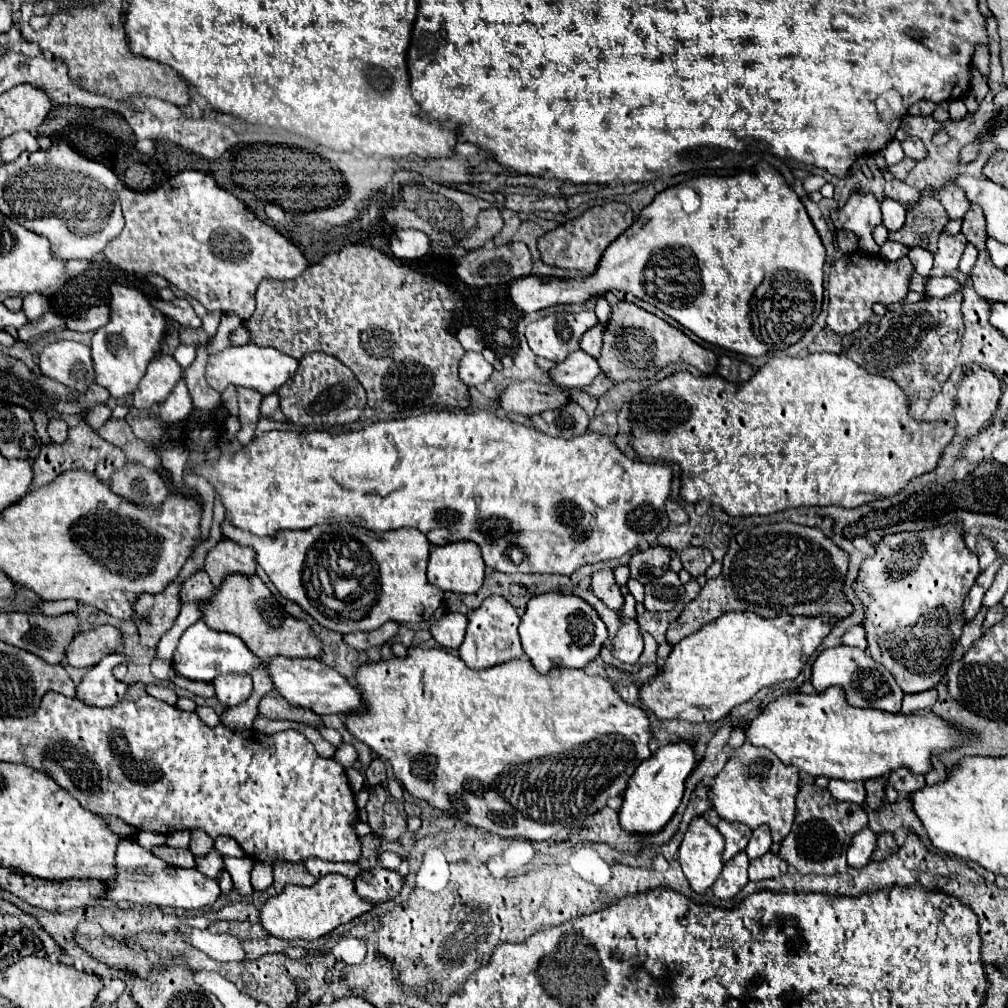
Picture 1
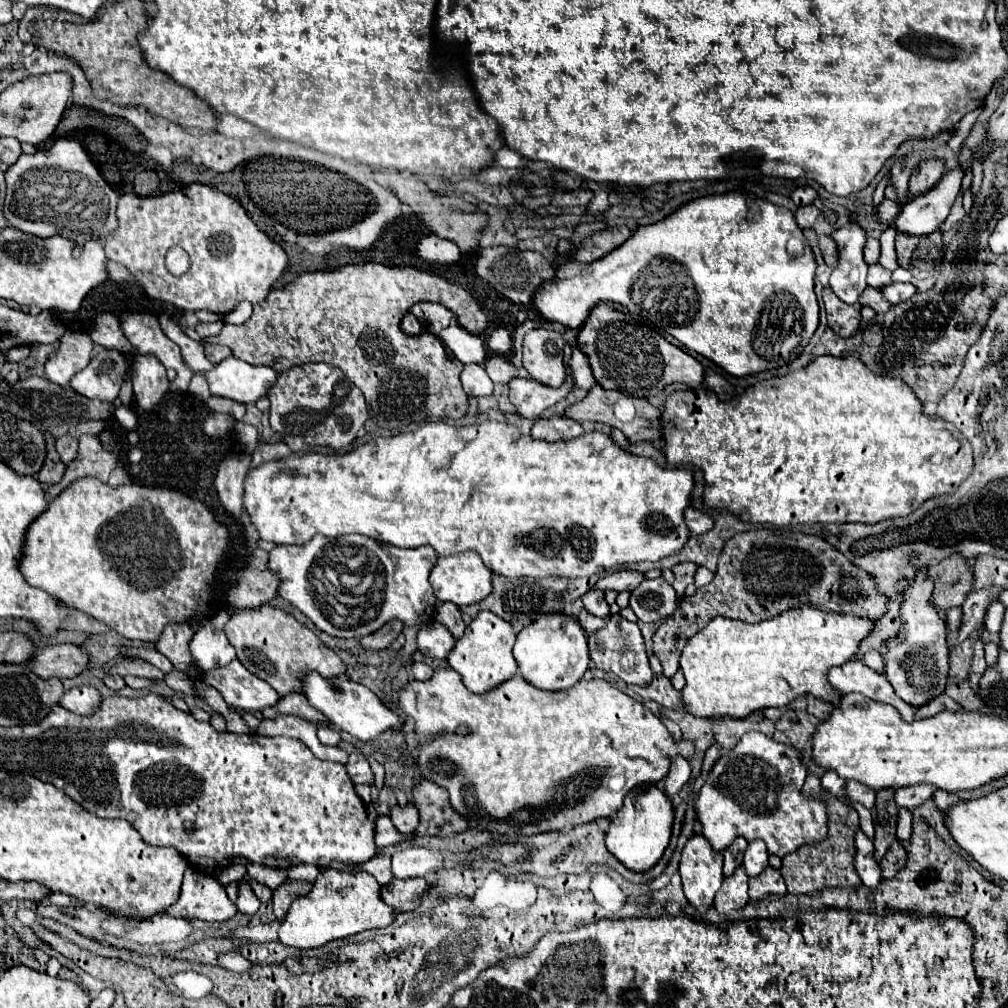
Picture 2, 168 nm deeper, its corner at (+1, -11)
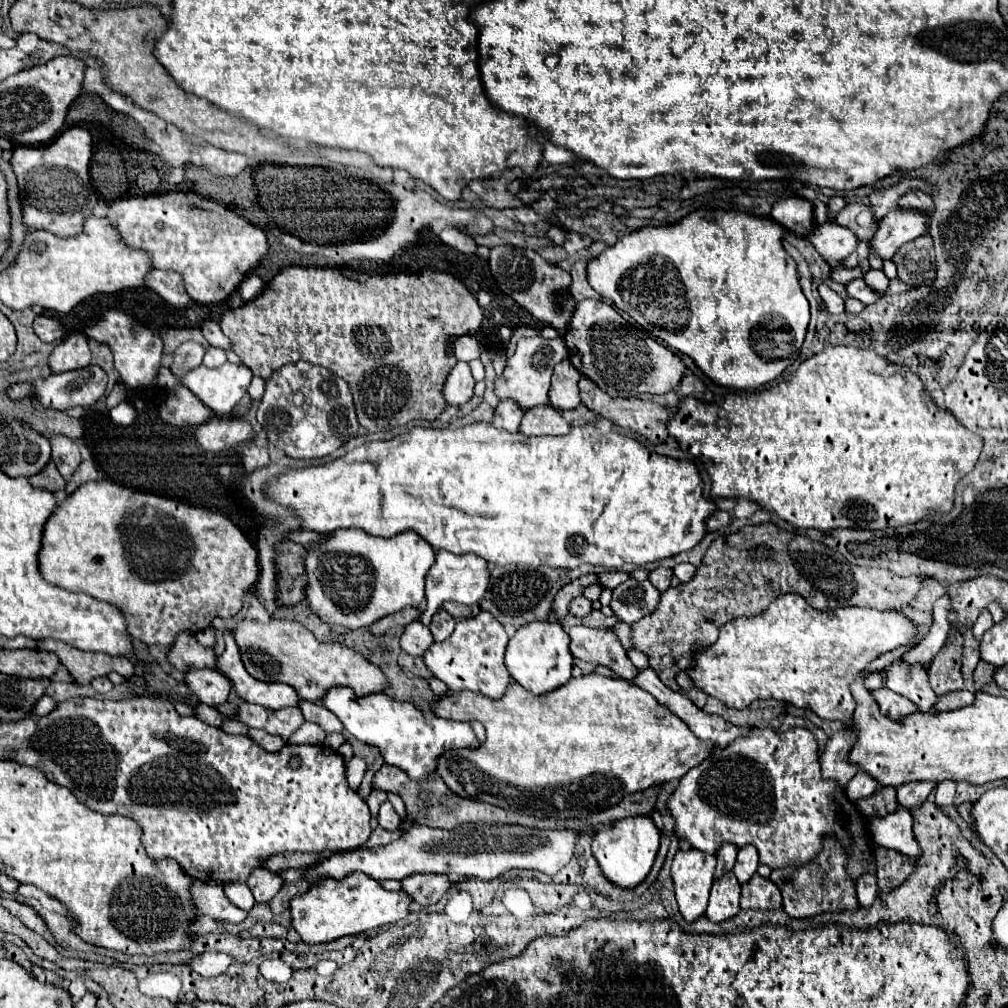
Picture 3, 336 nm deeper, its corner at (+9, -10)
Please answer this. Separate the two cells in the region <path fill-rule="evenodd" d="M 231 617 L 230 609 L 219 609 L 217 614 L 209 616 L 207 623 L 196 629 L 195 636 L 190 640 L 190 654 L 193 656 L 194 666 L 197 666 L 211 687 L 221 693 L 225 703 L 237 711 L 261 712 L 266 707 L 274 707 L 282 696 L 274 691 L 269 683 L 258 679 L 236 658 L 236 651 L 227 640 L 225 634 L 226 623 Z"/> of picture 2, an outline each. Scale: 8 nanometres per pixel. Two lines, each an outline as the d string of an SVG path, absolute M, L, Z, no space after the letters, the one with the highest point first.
M219 609L217 614L208 617L207 623L196 629L195 636L190 640L194 666L201 673L216 670L217 666L228 666L236 658L236 651L225 634L230 617L230 609Z
M237 658L228 666L217 666L216 670L201 673L201 676L237 711L261 712L266 707L274 707L282 698L274 687L252 675Z

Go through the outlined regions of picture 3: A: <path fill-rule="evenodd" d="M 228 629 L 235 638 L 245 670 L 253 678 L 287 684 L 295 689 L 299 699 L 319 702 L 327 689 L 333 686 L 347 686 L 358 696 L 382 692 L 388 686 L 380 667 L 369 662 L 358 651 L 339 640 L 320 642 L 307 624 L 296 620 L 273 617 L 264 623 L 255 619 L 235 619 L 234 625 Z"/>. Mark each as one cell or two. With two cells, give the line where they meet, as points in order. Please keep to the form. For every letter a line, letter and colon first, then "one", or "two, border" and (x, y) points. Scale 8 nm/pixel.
A: one

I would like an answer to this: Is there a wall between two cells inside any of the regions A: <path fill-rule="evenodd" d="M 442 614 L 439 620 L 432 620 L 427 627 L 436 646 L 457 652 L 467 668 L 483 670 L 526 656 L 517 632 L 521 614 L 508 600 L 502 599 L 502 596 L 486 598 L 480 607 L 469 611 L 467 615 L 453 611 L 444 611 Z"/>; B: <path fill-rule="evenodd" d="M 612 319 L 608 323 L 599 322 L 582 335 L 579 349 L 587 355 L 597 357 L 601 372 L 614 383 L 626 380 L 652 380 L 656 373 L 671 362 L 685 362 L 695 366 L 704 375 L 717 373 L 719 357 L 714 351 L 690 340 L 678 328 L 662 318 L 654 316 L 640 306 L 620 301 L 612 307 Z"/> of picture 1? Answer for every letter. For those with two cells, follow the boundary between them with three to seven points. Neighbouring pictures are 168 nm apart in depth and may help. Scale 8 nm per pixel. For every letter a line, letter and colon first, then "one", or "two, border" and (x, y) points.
A: two, border (467, 615), (465, 636), (457, 652)
B: two, border (605, 324), (601, 351), (596, 356)

